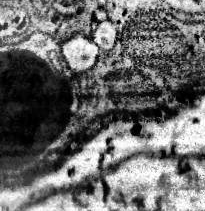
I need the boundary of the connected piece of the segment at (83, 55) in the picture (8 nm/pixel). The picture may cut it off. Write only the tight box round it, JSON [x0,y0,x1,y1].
[62,33,100,73]

